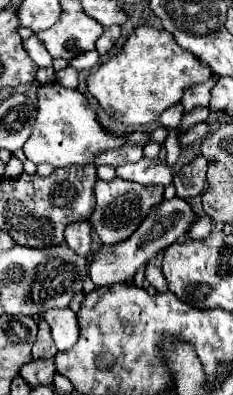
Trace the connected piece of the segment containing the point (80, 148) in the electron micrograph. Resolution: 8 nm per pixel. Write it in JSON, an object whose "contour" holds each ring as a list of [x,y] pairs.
{"contour":[[[52,81],[38,89],[36,123],[34,123],[30,139],[24,143],[22,149],[26,157],[34,161],[36,165],[50,163],[52,167],[66,167],[66,165],[86,167],[86,165],[94,165],[94,159],[106,151],[122,149],[124,145],[146,147],[148,143],[152,143],[152,139],[144,131],[132,131],[132,133],[118,135],[118,133],[104,129],[98,121],[98,113],[94,111],[94,107],[88,103],[88,99],[80,91],[66,89],[60,83]]]}

